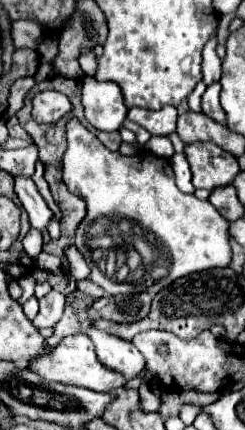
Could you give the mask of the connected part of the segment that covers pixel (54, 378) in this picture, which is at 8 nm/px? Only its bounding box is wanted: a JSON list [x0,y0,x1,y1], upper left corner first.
[25,333,125,391]

